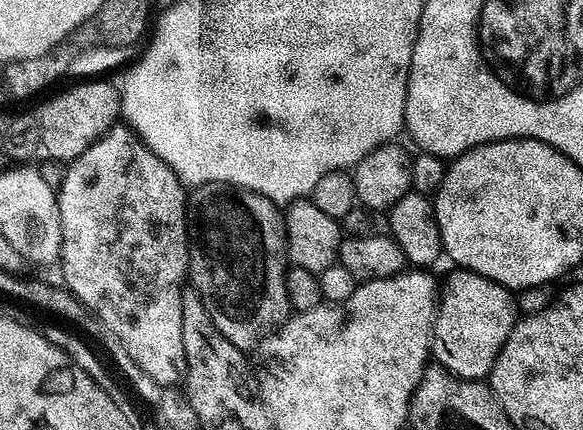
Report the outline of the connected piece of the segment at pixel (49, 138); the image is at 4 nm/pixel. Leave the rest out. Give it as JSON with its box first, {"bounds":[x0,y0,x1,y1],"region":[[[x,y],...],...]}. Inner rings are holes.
{"bounds":[42,83,120,161],"region":[[[82,83],[58,95],[43,111],[42,151],[54,159],[69,161],[80,157],[92,144],[101,139],[120,119],[120,91],[110,83]]]}

